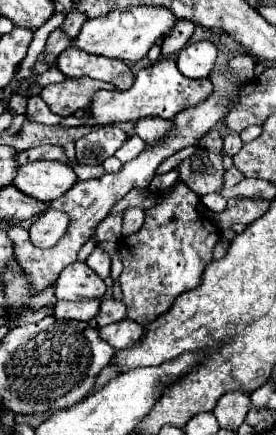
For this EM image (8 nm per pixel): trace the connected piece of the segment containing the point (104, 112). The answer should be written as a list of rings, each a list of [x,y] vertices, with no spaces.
[[[164,57],[156,65],[140,69],[134,87],[128,91],[98,91],[94,95],[94,103],[90,107],[90,125],[110,125],[118,121],[136,121],[140,117],[162,117],[162,119],[172,119],[178,111],[190,105],[198,105],[212,93],[212,83],[210,79],[186,79],[178,67],[176,59]]]

